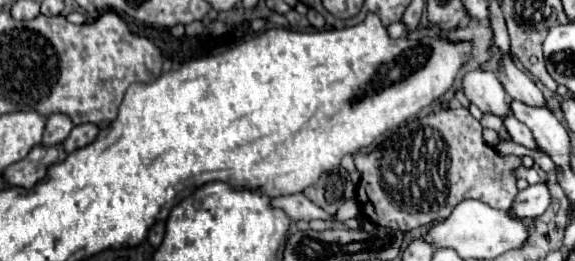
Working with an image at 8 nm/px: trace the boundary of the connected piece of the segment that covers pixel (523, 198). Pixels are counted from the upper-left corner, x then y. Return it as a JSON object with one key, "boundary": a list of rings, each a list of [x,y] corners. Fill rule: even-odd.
{"boundary":[[[541,182],[541,184],[535,184],[535,186],[521,190],[517,194],[517,204],[513,204],[509,214],[517,216],[519,220],[537,218],[547,210],[549,202],[551,202],[551,194],[549,194],[547,186]]]}

